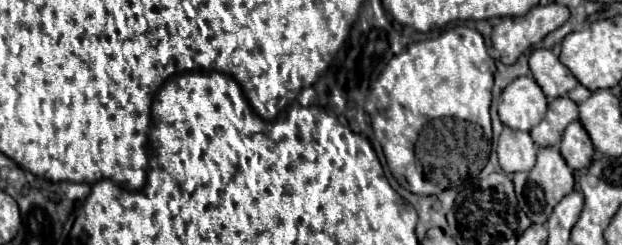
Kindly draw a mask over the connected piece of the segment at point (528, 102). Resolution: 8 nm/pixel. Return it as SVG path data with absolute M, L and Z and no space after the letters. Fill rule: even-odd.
M531 76L515 78L501 94L499 118L513 130L529 132L547 112L547 98Z

